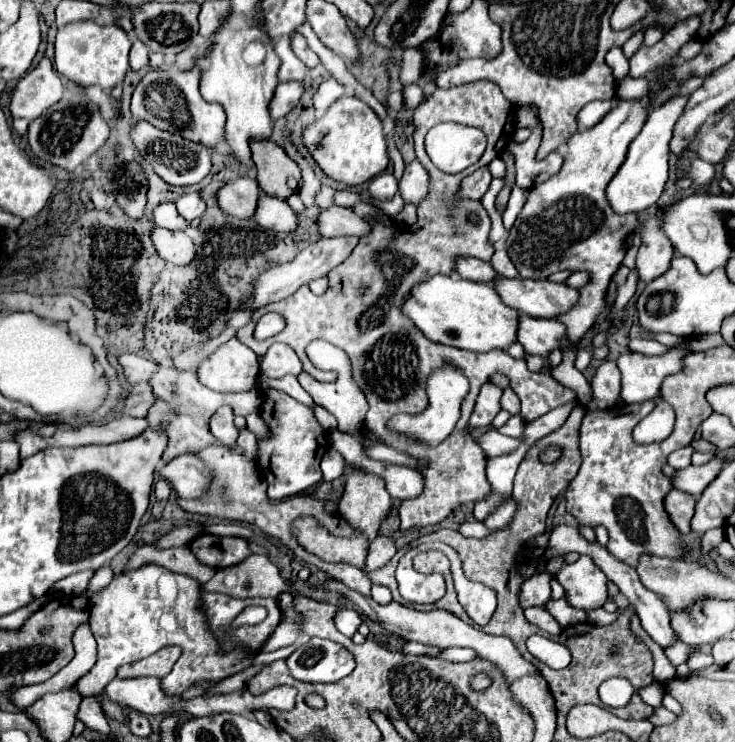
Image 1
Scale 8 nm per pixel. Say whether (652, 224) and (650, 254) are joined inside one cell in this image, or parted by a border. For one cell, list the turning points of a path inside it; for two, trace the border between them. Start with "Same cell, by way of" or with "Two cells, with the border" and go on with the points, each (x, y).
Same cell, by way of (651, 253)

